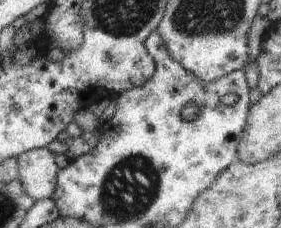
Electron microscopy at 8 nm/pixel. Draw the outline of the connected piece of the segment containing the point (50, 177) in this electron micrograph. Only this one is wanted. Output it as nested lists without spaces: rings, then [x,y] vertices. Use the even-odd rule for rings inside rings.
[[[47,147],[35,148],[16,157],[18,166],[18,180],[25,190],[25,194],[30,196],[33,201],[51,200],[55,192],[55,178],[60,172],[55,163],[55,155]]]

